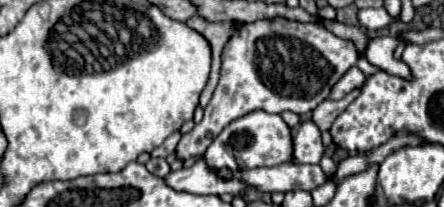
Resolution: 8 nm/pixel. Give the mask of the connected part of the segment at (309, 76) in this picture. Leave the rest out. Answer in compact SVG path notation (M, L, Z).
M283 16L271 20L255 20L249 24L233 22L233 36L223 46L219 84L205 106L205 116L195 128L183 134L177 144L177 156L187 160L205 154L217 134L233 120L253 112L265 110L281 114L291 110L307 114L323 102L337 78L355 66L359 52L351 40L343 40L317 22L297 22Z

